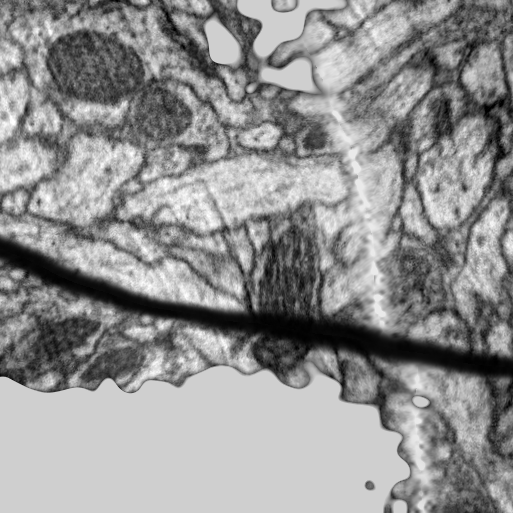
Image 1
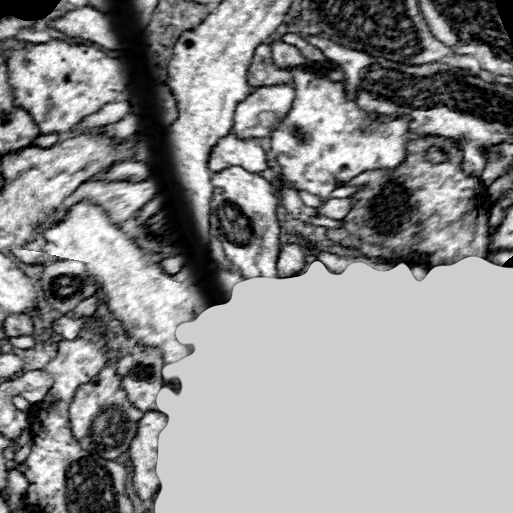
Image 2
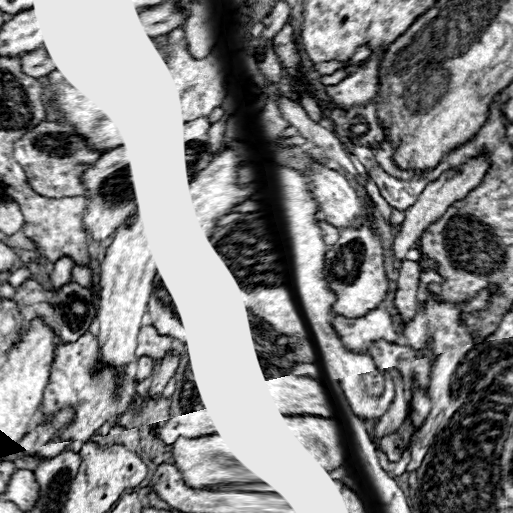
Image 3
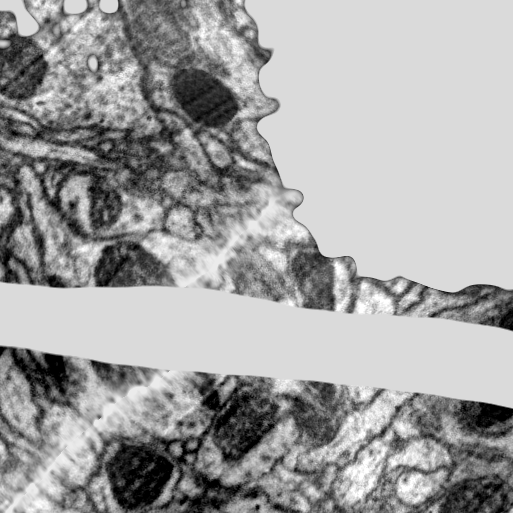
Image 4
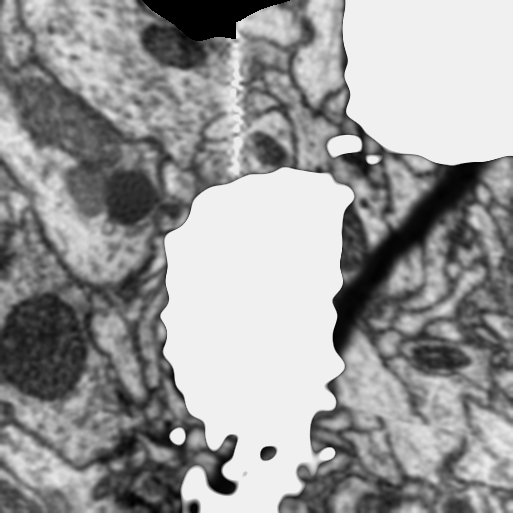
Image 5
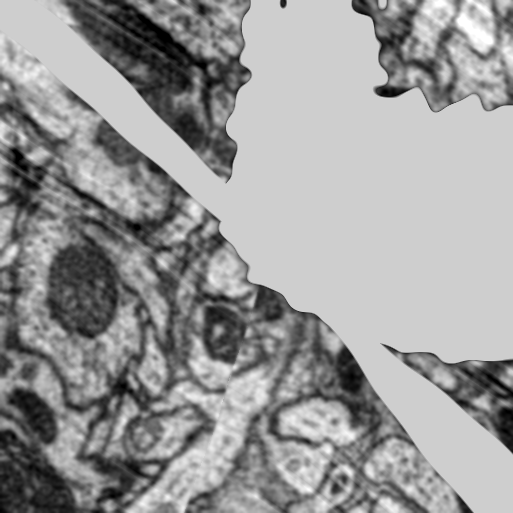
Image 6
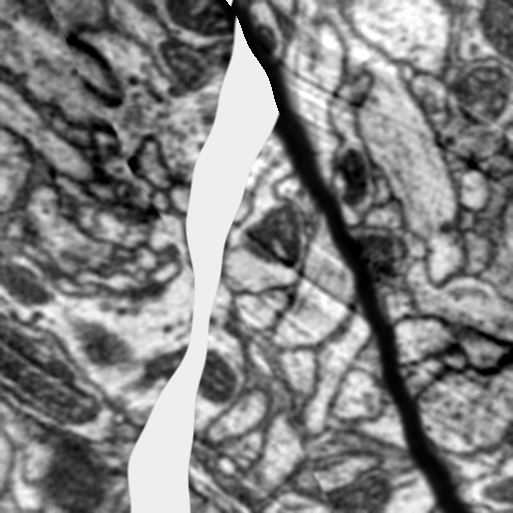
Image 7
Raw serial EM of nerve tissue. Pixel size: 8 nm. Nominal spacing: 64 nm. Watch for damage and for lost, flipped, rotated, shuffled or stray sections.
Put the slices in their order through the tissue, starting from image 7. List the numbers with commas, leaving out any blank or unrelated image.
7, 1, 2, 3, 6, 5, 4

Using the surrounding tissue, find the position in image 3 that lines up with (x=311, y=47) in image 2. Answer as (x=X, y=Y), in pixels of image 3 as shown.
(x=414, y=453)

